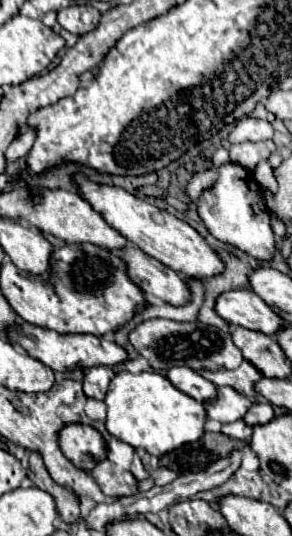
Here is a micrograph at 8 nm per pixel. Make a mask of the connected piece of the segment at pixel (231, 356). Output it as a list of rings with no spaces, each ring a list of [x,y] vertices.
[[[151,319],[141,323],[131,333],[131,343],[135,349],[151,363],[153,369],[167,371],[171,367],[191,367],[191,369],[237,369],[243,363],[241,351],[235,347],[229,333],[219,331],[217,327],[205,323],[177,323],[169,319]]]

